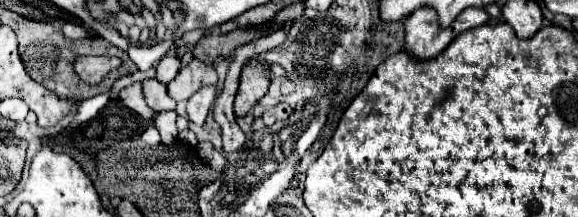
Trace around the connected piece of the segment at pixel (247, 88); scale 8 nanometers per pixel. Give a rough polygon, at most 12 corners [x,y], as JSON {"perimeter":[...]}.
{"perimeter":[[269,64],[243,66],[235,116],[245,116],[267,94]]}

